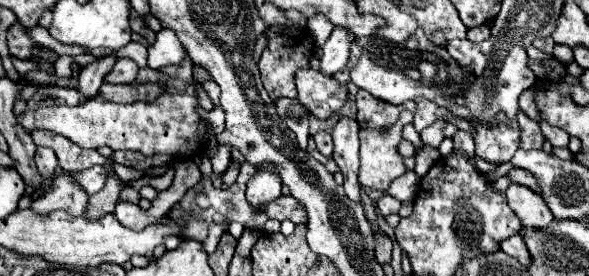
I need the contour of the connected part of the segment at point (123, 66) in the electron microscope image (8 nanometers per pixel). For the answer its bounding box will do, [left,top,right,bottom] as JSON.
[105,59,137,85]

